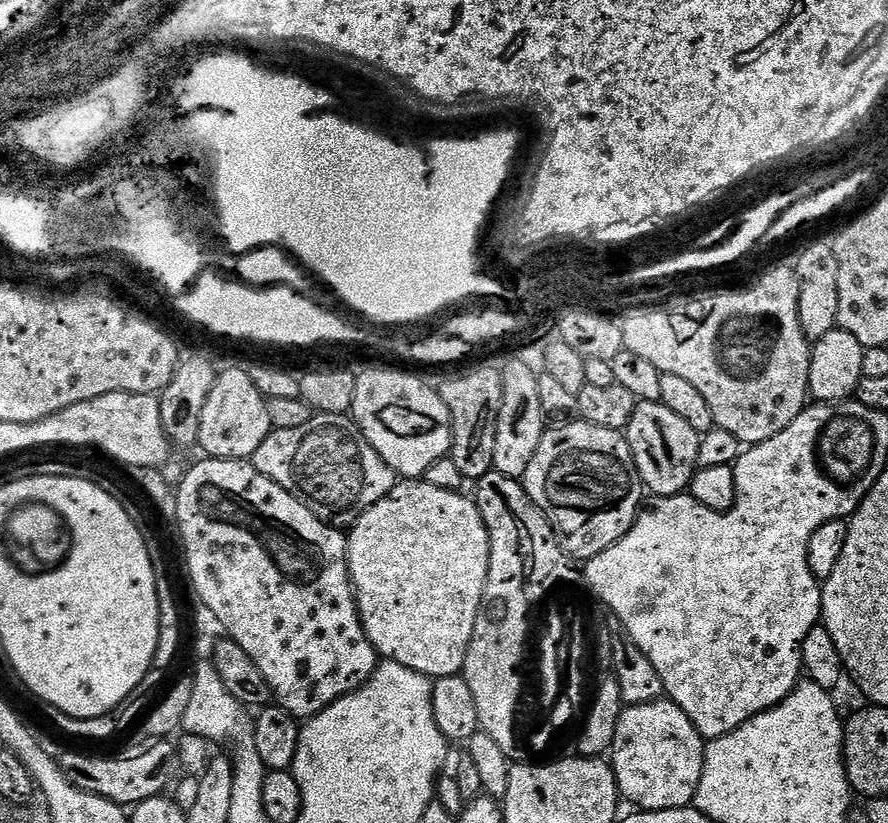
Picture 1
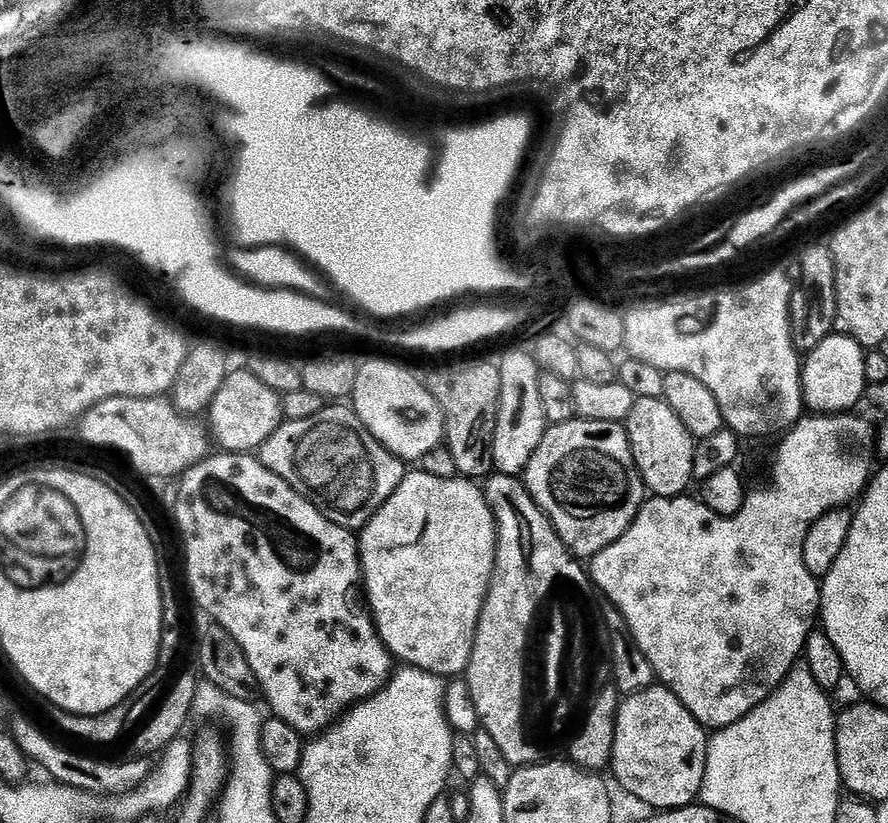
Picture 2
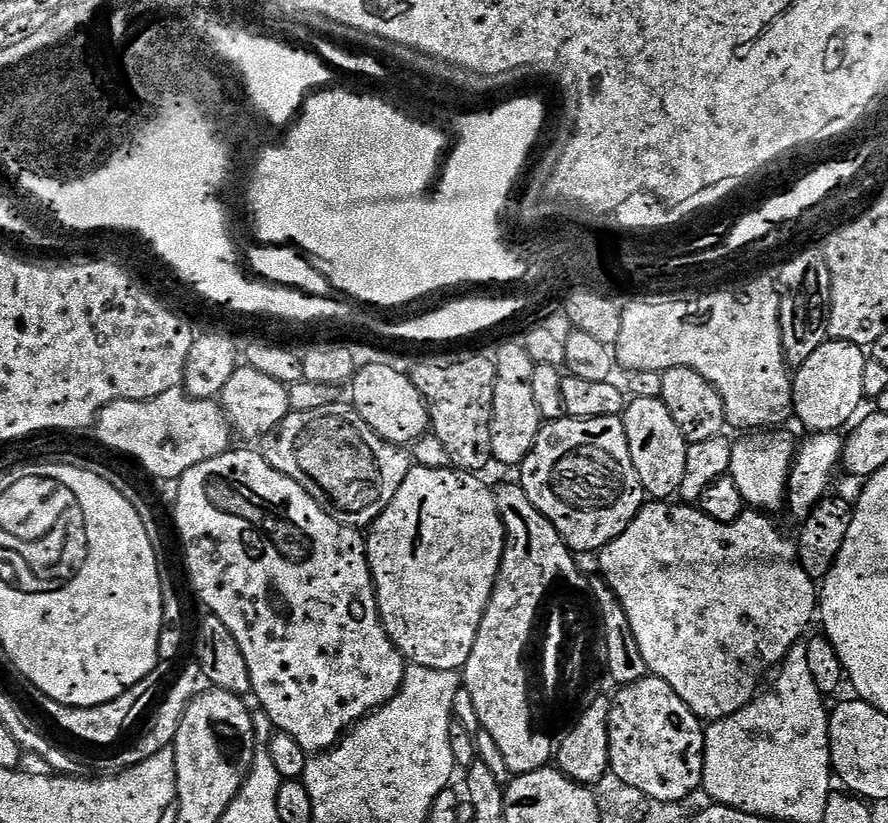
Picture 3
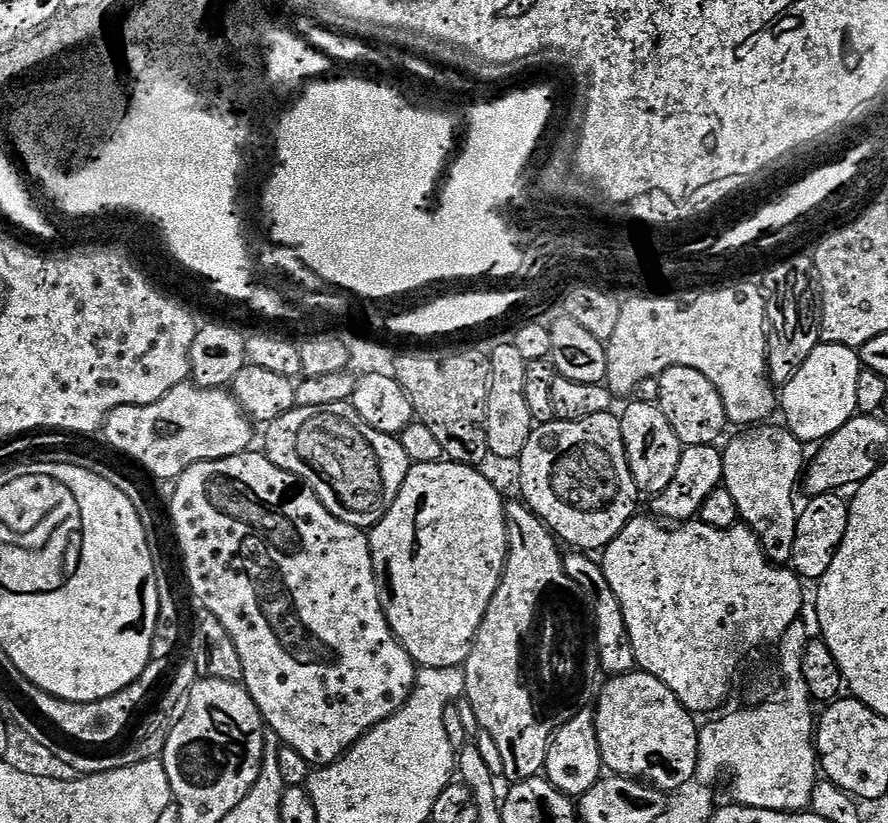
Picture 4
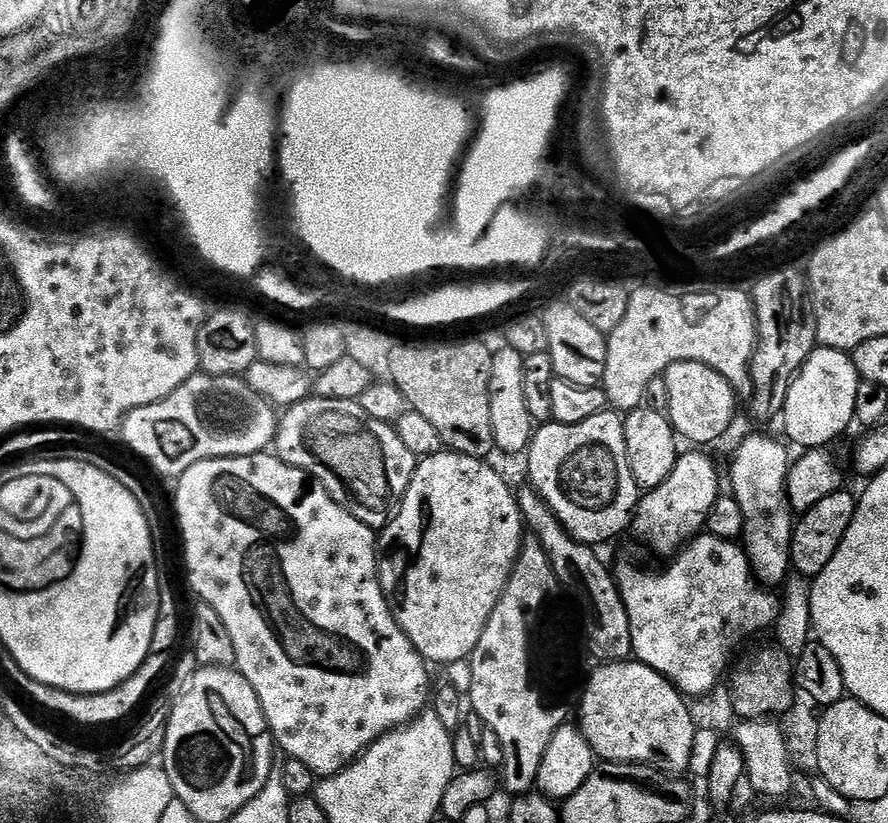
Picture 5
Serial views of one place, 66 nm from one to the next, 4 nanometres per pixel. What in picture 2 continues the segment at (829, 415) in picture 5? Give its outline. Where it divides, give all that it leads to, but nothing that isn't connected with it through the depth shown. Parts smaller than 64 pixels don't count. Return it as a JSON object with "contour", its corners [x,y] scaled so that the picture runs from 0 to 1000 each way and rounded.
{"contour":[[[938,406],[916,428],[904,434],[901,448],[905,493],[914,503],[955,503],[967,486],[972,487],[979,470],[975,459],[975,425],[962,411]]]}

